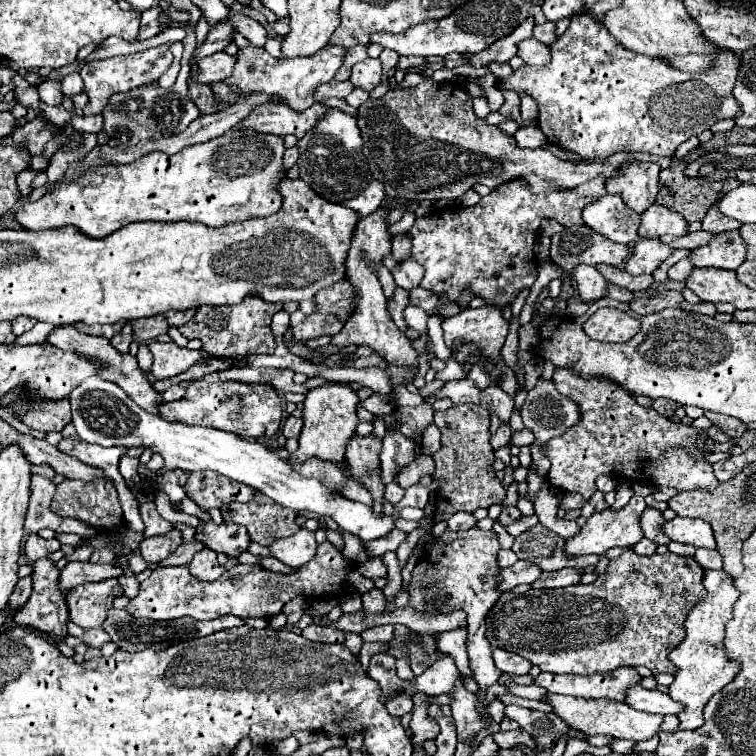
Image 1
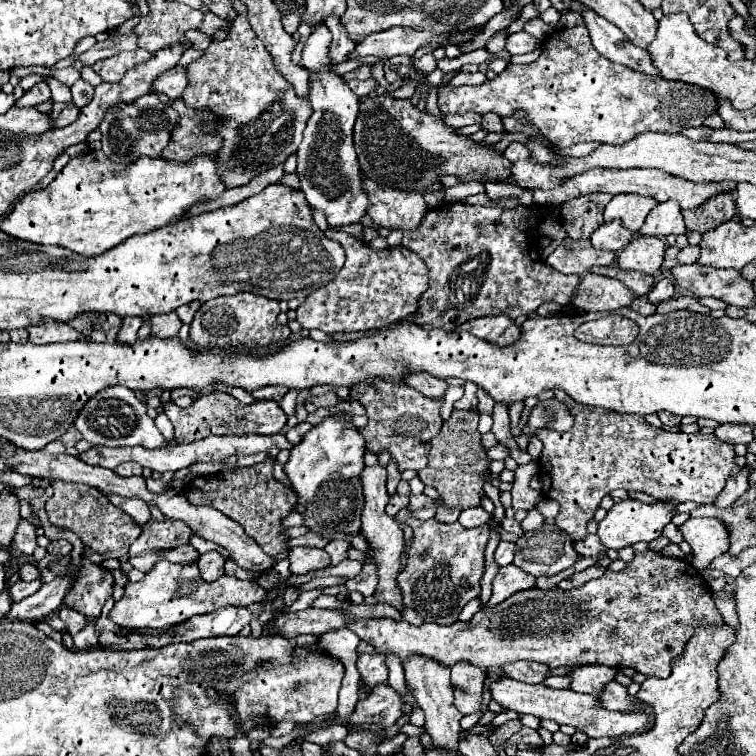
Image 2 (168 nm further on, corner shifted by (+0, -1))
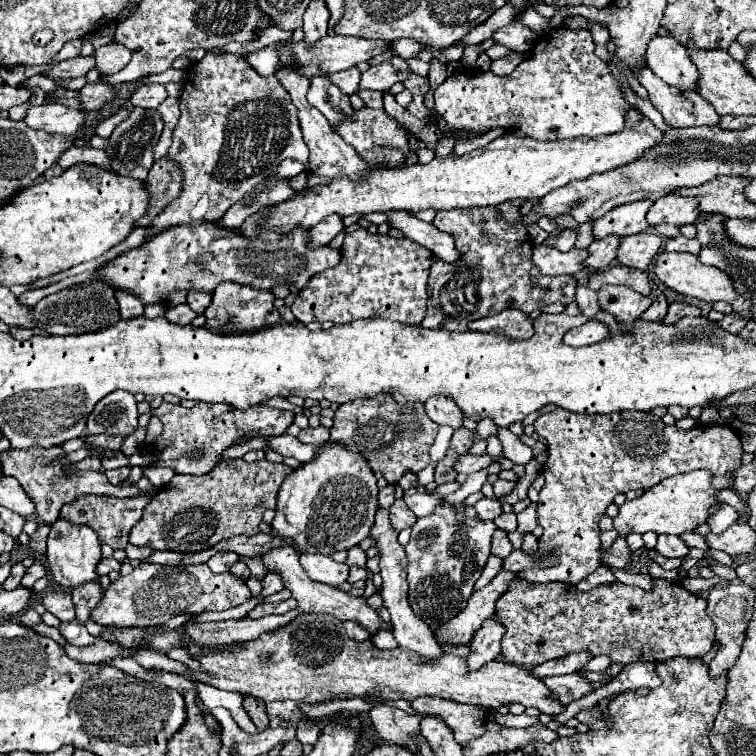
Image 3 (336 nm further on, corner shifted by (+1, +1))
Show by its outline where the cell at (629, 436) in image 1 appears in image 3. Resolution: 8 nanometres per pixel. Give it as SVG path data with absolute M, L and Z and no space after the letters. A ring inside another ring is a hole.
M555 407L551 413L541 413L533 423L535 433L547 439L547 461L543 465L545 485L539 493L537 519L543 527L543 535L539 539L539 551L547 553L555 549L559 555L559 563L553 567L535 567L521 571L521 579L529 583L549 583L561 581L567 585L577 585L589 573L593 573L601 561L601 541L597 527L599 515L605 513L607 505L613 503L617 493L625 493L629 489L649 489L663 481L665 477L687 473L695 469L709 469L713 475L715 489L727 489L733 485L733 471L741 467L741 441L739 435L727 425L711 425L711 427L695 427L689 431L681 431L675 425L667 427L661 419L653 417L645 411L619 411L613 415L581 415L569 413L567 409Z

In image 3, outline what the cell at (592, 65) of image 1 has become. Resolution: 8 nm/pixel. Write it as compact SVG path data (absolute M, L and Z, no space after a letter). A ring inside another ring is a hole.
M557 27L543 33L533 47L533 55L523 59L511 75L499 77L491 71L479 73L457 73L445 79L433 93L435 111L455 129L473 129L477 133L487 133L495 127L519 129L537 141L549 139L575 139L575 137L597 137L611 135L623 129L625 113L631 109L621 83L613 77L607 61L599 59L595 53L595 43L587 29Z

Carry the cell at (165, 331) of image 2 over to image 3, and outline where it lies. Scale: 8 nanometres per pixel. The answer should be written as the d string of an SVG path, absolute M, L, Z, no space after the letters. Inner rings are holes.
M175 305L165 311L165 319L169 319L173 325L189 325L193 317L197 317L197 313L193 313L189 305Z

